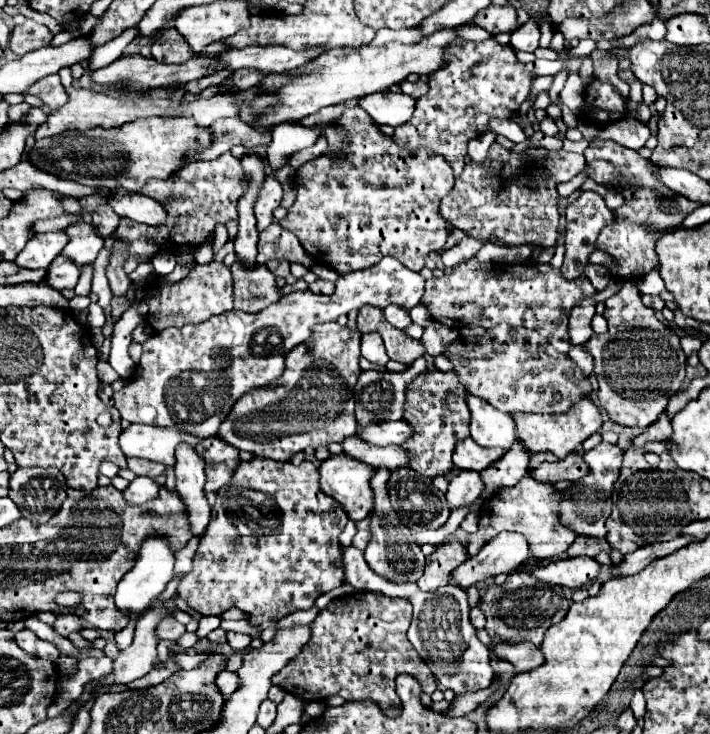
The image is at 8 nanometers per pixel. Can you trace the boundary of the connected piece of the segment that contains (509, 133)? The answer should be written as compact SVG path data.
M496 118L496 122L492 122L492 126L490 126L490 132L496 134L496 136L506 136L506 138L512 140L514 144L520 144L520 142L526 140L524 130L522 130L520 126L516 126L516 122L512 122L512 120L500 122L500 120Z

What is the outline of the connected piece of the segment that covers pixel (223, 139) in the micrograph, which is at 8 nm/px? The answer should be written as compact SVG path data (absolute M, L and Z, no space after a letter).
M222 118L214 122L208 130L212 130L212 138L216 138L216 142L212 142L208 150L204 150L204 160L218 158L220 154L228 152L234 144L258 146L270 142L270 134L260 134L238 118Z

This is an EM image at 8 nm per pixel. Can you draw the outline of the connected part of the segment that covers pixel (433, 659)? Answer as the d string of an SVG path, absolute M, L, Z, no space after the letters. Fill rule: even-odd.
M356 546L344 548L342 560L344 560L346 580L356 590L382 592L386 596L388 594L400 596L400 598L408 598L412 602L414 618L408 628L408 638L444 688L450 688L456 694L464 694L464 692L476 692L476 690L490 686L490 682L494 678L494 670L488 664L490 650L478 640L476 628L470 622L470 604L468 604L466 590L460 590L460 586L454 586L454 584L446 584L440 590L422 592L418 588L418 584L414 584L414 582L402 582L402 584L388 582L386 578L374 574L368 568L368 564L364 562L364 552L358 550ZM448 630L454 630L454 632L448 632ZM442 644L448 644L448 648L440 648Z

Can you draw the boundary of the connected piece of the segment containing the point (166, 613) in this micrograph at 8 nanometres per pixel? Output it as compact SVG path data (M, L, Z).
M174 598L154 602L136 624L134 642L114 660L114 674L102 678L100 684L128 684L148 674L156 664L156 648L160 642L160 638L156 636L156 626L164 618L174 618L176 610L178 608L174 604Z

